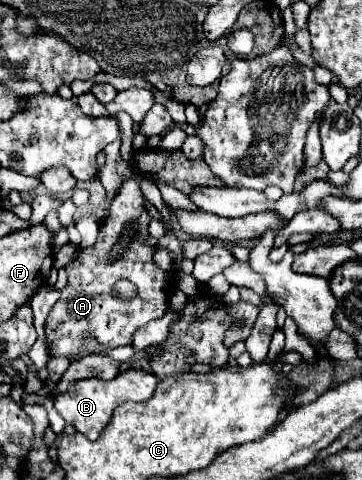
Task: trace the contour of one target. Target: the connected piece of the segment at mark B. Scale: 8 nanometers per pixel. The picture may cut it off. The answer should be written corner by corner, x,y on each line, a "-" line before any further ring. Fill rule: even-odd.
128,369
126,373
116,375
110,381
104,379
84,379
84,381
76,381
76,385
72,385
72,389
68,393
62,393
60,397
54,399
54,407
58,409
58,413
64,417
66,423
74,425
76,431
84,433
90,441
96,441
100,431
108,425
112,411
126,401
148,401
158,385
158,377
140,369

